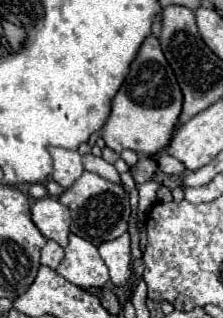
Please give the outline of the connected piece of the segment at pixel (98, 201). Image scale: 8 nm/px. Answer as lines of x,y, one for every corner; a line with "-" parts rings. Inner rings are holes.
83,171
83,175
75,181
75,185
65,189
59,201
65,203
65,207
69,207
71,211
71,231
75,235
81,235
83,239
89,239
93,245
103,243
103,231
105,231
105,241
117,239
127,231
127,219
131,213
129,195
125,193
123,185
111,183
99,177
97,173

